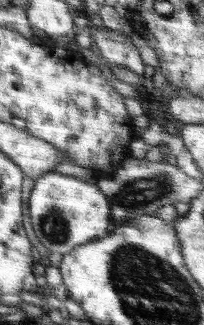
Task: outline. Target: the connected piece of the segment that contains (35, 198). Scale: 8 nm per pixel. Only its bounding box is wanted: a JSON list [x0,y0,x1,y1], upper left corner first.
[29,170,111,254]

